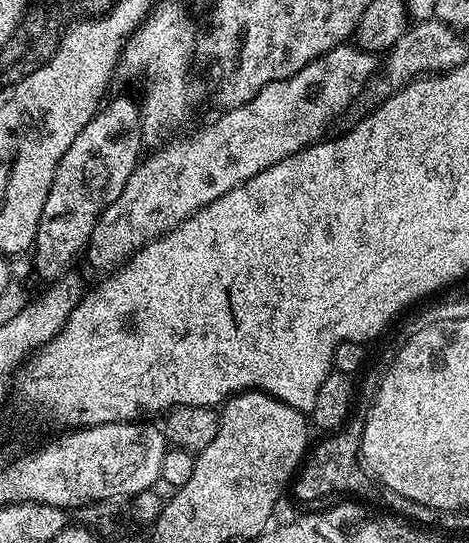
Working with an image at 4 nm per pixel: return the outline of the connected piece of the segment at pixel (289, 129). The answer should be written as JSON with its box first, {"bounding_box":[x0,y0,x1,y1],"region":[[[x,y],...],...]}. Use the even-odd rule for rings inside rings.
{"bounding_box":[88,42,379,270],"region":[[[350,42],[339,44],[320,58],[308,62],[302,70],[296,70],[296,74],[264,86],[264,90],[260,90],[248,102],[223,111],[219,120],[212,121],[199,132],[192,133],[184,140],[174,140],[164,145],[147,160],[145,157],[128,178],[120,198],[116,198],[116,202],[102,211],[90,234],[88,253],[94,259],[95,266],[105,270],[117,269],[139,248],[175,228],[193,212],[199,212],[204,206],[216,202],[216,198],[228,194],[228,190],[248,182],[248,178],[268,170],[268,166],[321,141],[327,135],[326,127],[361,94],[370,75],[379,71],[379,61],[374,60],[377,60],[375,53],[365,52]]]}

